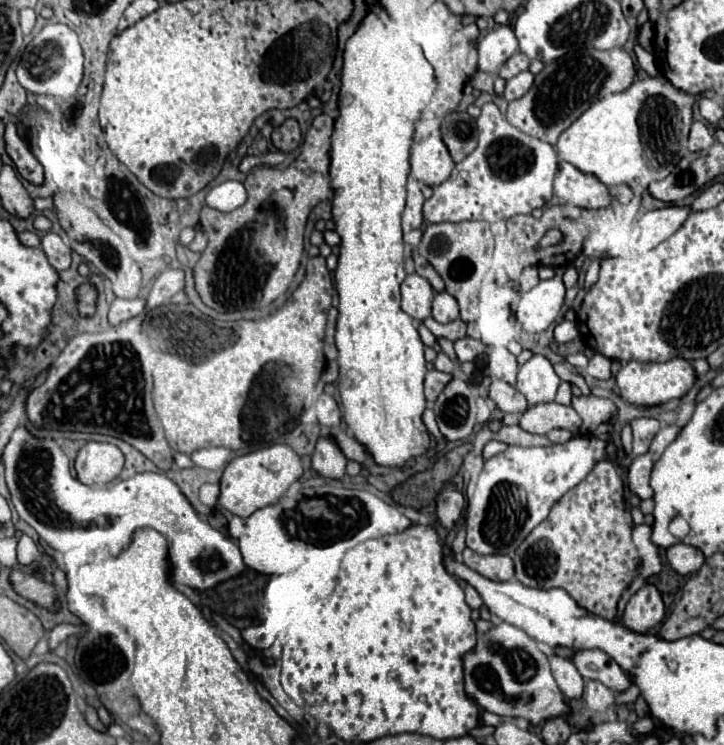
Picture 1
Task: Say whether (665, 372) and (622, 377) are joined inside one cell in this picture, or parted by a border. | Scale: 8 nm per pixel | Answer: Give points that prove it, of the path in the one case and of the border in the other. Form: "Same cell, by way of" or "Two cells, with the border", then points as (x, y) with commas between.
Same cell, by way of (644, 377)

